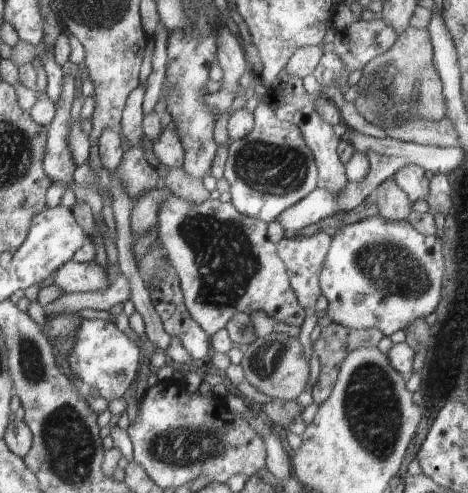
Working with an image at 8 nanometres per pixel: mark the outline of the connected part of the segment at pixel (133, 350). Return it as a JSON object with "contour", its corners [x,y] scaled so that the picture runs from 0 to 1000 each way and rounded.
{"contour":[[[175,647],[160,669],[162,690],[143,722],[152,755],[177,775],[205,787],[229,813],[261,807],[265,795],[291,775],[299,742],[299,702],[256,673],[244,655],[220,647]]]}

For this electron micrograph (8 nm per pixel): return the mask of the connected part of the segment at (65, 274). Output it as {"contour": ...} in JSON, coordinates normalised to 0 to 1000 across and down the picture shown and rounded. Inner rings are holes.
{"contour":[[[203,527],[186,533],[139,531],[115,552],[115,578],[145,594],[192,594],[224,590],[239,572],[226,542]]]}

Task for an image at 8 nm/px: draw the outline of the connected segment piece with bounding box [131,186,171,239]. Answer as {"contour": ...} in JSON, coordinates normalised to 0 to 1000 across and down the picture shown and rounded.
{"contour":[[[359,379],[316,387],[286,412],[280,430],[280,465],[286,485],[301,481],[316,469],[333,469],[335,438],[344,414],[361,400],[365,385]]]}

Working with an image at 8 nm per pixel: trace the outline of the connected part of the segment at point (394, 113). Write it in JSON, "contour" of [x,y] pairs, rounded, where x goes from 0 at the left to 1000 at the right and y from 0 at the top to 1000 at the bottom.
{"contour":[[[872,55],[823,108],[776,134],[763,168],[767,191],[756,203],[765,227],[812,260],[861,249],[872,241],[938,245],[953,237],[955,215],[940,152],[925,128],[927,99],[910,57]]]}

